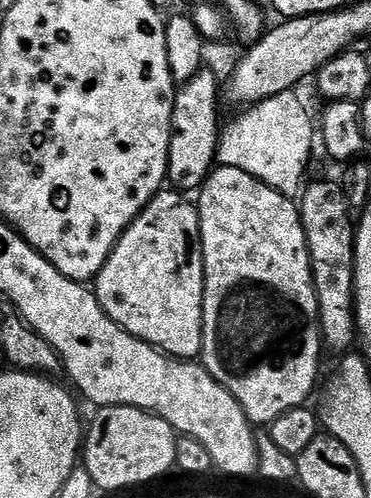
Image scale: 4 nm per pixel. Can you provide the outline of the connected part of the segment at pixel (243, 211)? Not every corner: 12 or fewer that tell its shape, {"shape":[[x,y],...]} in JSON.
{"shape":[[195,196],[199,357],[254,426],[300,408],[321,321],[298,205]]}

